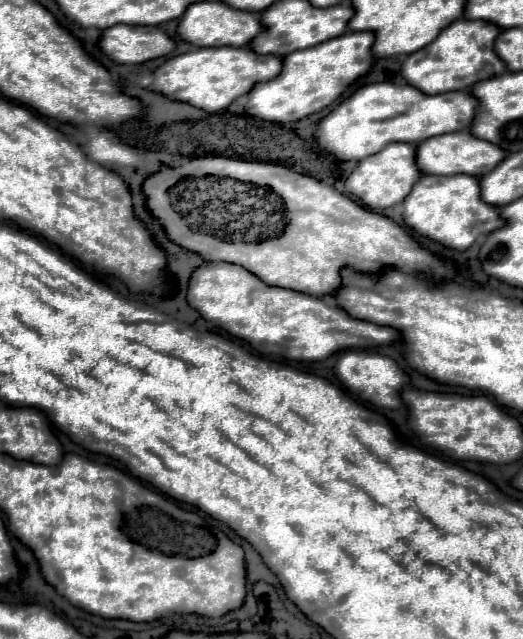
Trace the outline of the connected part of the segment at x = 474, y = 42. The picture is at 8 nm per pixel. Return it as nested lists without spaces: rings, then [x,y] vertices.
[[[454,20],[446,30],[438,34],[434,42],[426,48],[410,54],[400,68],[402,78],[422,90],[424,94],[444,94],[450,90],[466,90],[478,80],[486,80],[490,76],[506,72],[504,62],[494,54],[494,38],[498,36],[498,28],[488,22],[474,22],[474,20]]]

